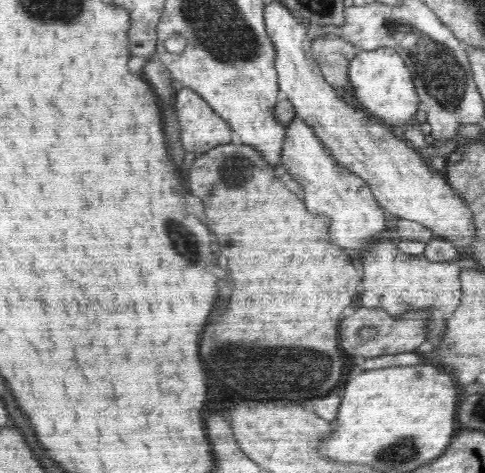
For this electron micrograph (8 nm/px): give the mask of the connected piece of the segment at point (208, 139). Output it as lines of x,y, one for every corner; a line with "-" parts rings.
182,88
175,94
175,113
180,129
180,141
186,152
193,151
196,155
209,152
213,148
217,148
218,145
223,145
231,141
231,126
217,115
213,108
201,98
198,93
195,93
192,89

